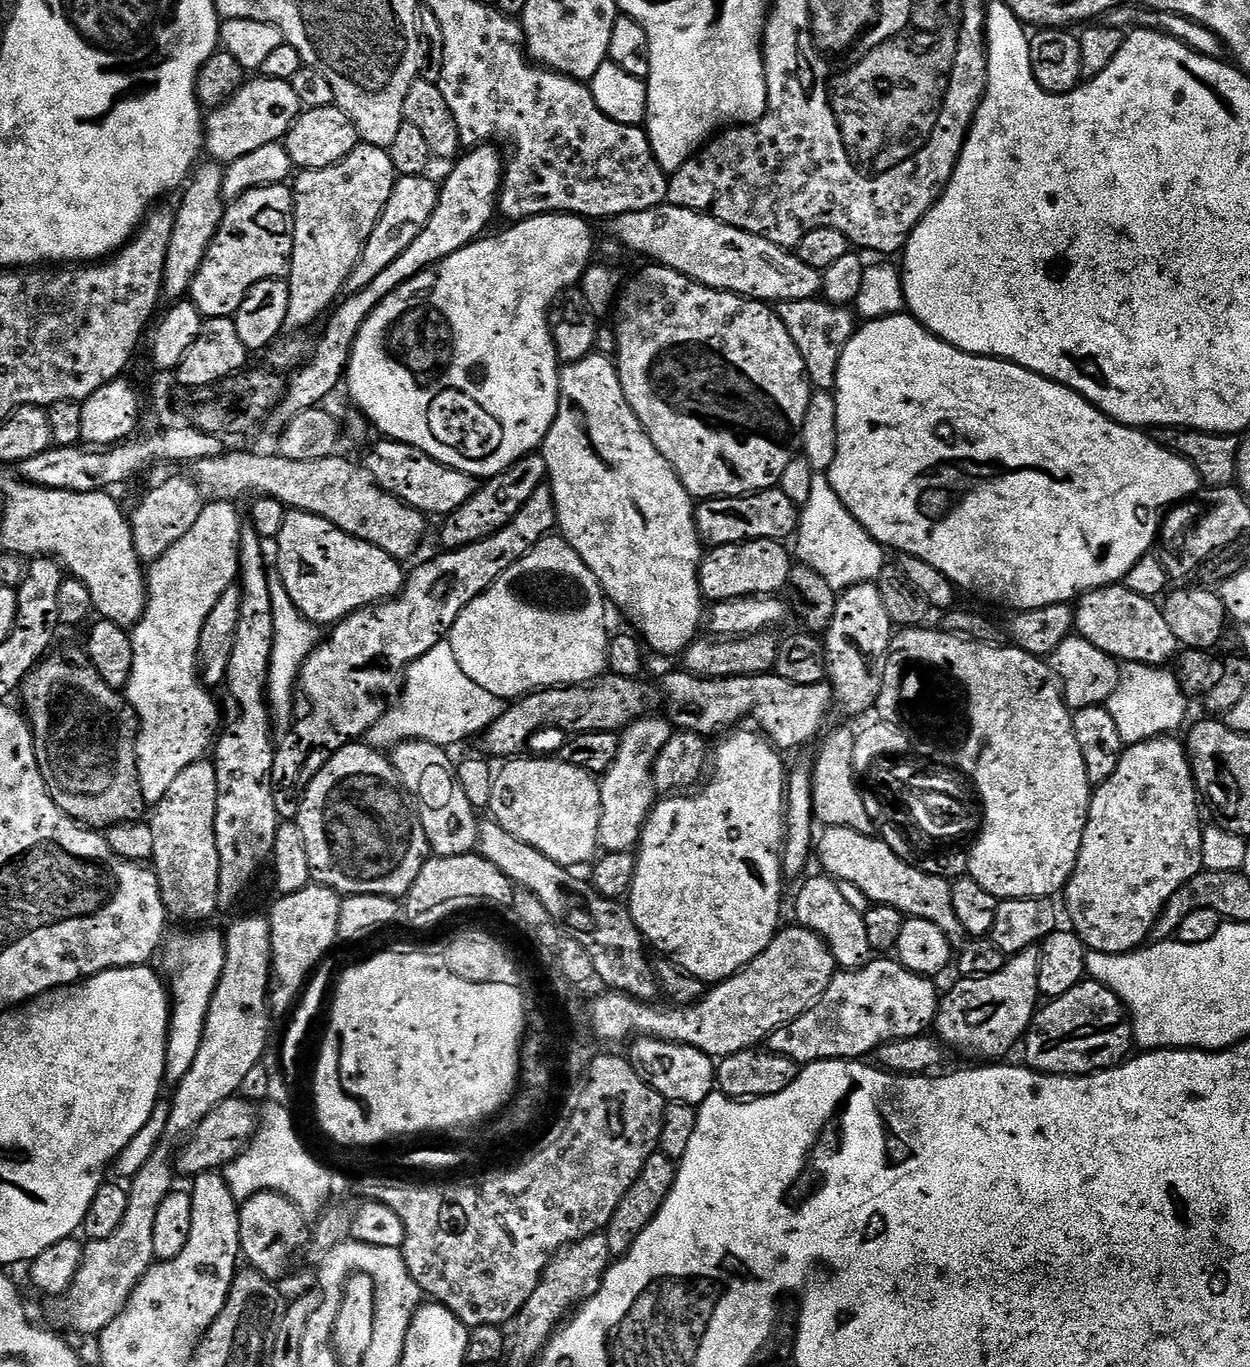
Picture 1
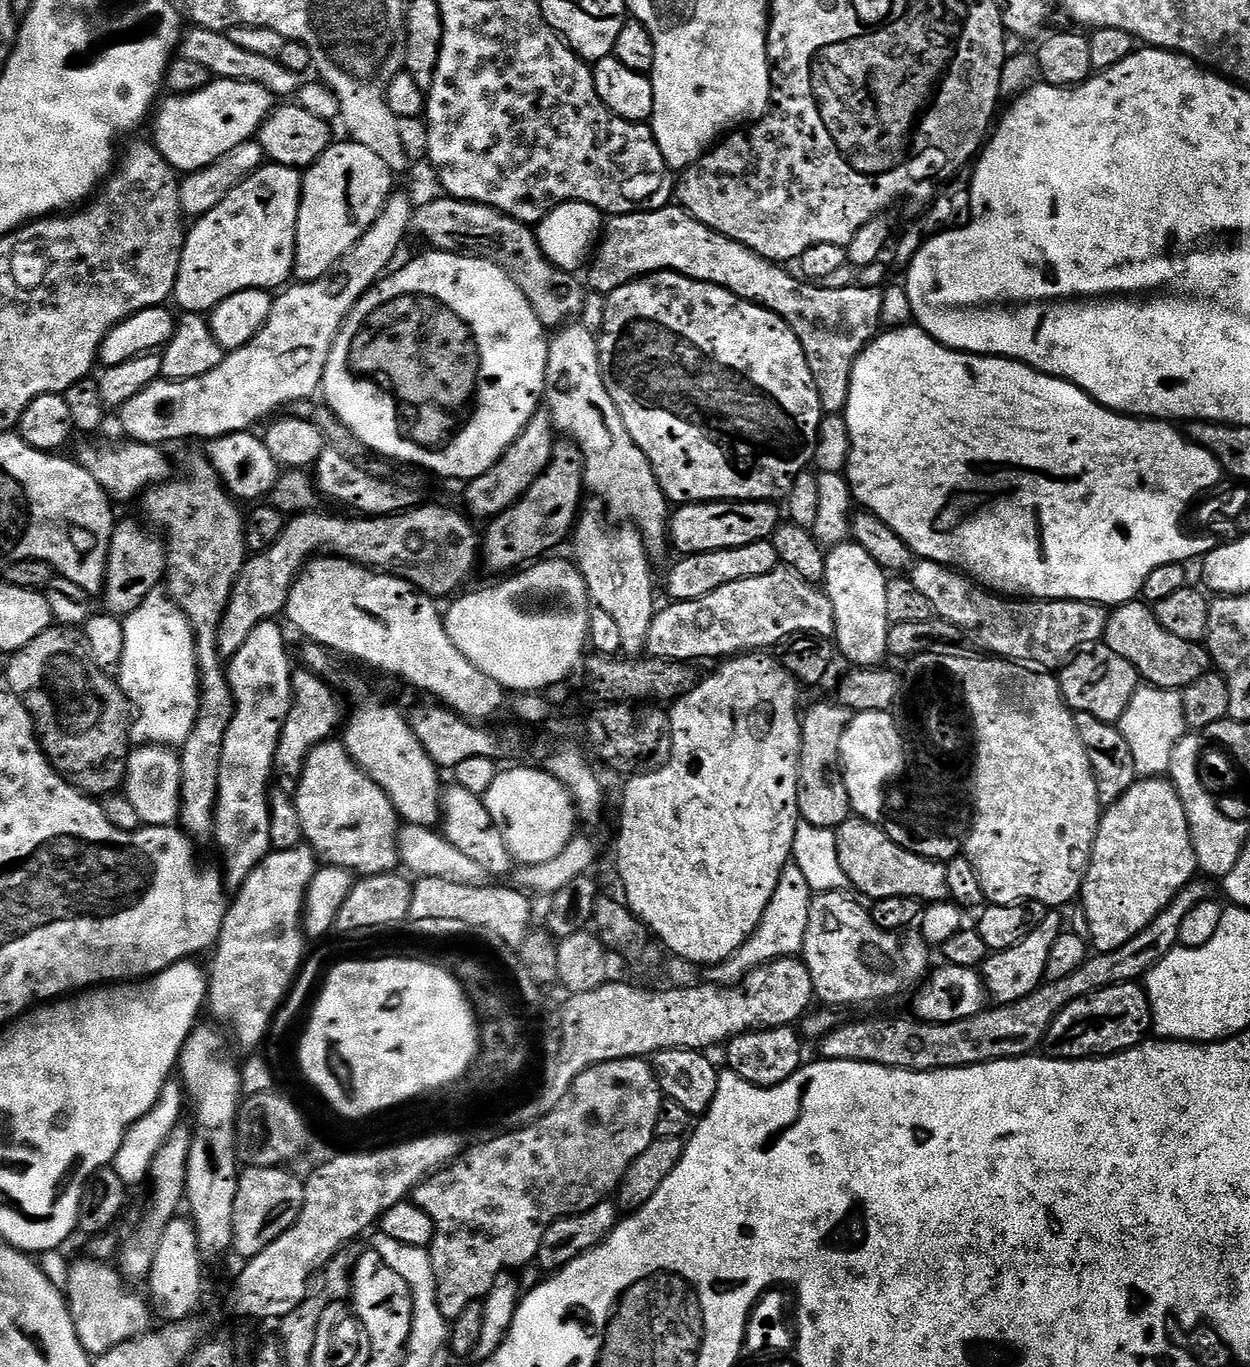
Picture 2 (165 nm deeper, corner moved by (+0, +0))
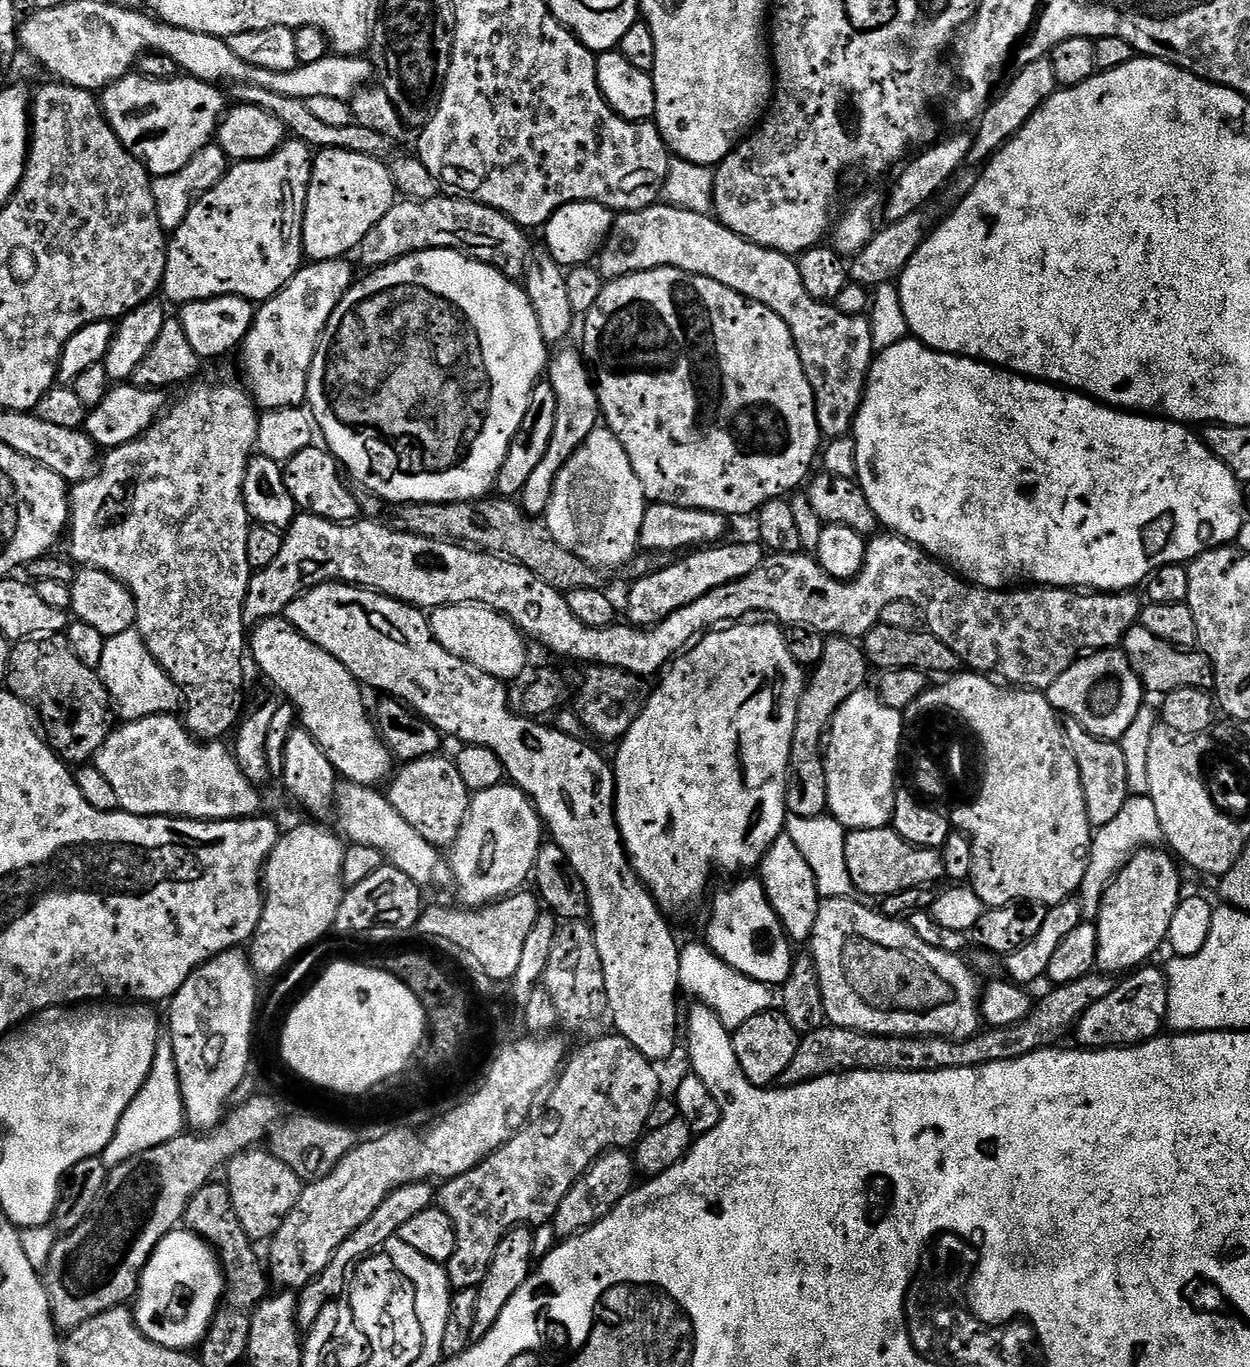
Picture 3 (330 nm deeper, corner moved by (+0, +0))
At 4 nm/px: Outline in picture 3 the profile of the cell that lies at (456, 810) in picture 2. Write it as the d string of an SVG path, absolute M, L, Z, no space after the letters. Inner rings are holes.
M424 756L421 760L412 760L404 769L391 777L386 788L388 800L426 838L426 842L444 850L456 843L460 837L460 828L468 819L468 807L472 804L466 782L458 774L458 766L444 756Z

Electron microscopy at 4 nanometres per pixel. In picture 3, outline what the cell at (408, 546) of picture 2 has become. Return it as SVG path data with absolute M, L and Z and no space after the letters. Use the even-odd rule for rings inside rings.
M300 514L284 532L278 558L274 558L270 566L253 571L252 581L246 590L244 623L255 626L263 620L283 617L290 602L298 599L301 592L333 582L371 588L373 592L380 592L421 610L435 610L451 604L483 604L493 608L495 612L504 613L525 637L533 636L538 643L545 644L554 655L561 656L564 660L577 660L580 666L626 670L641 678L652 676L655 672L663 673L677 656L691 648L697 640L745 618L755 617L752 616L755 612L761 612L764 615L761 617L764 618L775 618L784 626L807 626L825 634L835 634L839 639L857 641L863 639L879 623L882 610L890 602L905 600L914 602L914 606L920 608L927 631L946 642L946 646L950 646L950 650L954 650L954 654L958 654L958 658L971 671L991 674L1012 686L1047 690L1081 654L1115 649L1123 641L1125 634L1138 623L1142 607L1141 597L1139 600L1137 593L1132 590L1097 592L1024 586L1021 587L1024 588L1021 592L1012 592L1016 590L981 588L968 583L951 568L941 564L936 557L929 556L924 549L911 544L904 537L878 534L869 541L863 568L854 580L835 580L808 554L772 554L765 559L763 566L754 570L754 574L738 582L718 586L718 590L710 590L710 594L702 594L698 602L690 602L690 606L674 610L674 614L670 614L662 622L648 627L631 622L617 622L599 628L585 626L576 617L574 610L570 610L570 602L565 593L550 586L550 582L542 582L542 578L534 574L534 570L526 570L526 566L522 566L517 560L509 560L490 552L478 552L451 540L422 538L414 531L399 532L387 528L385 524L376 524L373 520L360 518L347 524L335 524L333 520L324 520L320 516Z

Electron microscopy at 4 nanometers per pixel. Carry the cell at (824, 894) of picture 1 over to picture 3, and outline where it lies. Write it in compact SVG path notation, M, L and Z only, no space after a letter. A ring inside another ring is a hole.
M843 896L833 900L825 899L820 905L817 921L814 922L812 937L810 939L810 955L816 966L817 978L820 979L822 1002L827 1023L838 1028L849 1028L852 1032L869 1032L871 1036L945 1036L947 1040L969 1040L981 1031L982 1021L980 1019L980 993L981 985L976 985L977 973L971 967L963 964L960 956L950 954L946 950L938 950L922 938L912 928L911 923L900 918L885 916L883 912L875 907L867 908L859 899Z

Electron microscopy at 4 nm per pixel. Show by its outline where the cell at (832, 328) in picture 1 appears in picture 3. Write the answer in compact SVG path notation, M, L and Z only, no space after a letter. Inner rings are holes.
M657 202L637 212L619 213L613 219L610 234L606 238L604 247L598 253L599 260L598 271L605 281L617 280L635 272L645 272L655 268L677 268L690 274L714 278L714 282L722 282L722 286L730 286L730 290L754 302L762 302L762 306L774 310L774 314L778 314L778 318L782 318L782 322L790 326L790 334L802 358L806 378L810 378L821 437L836 440L853 431L856 415L864 400L868 371L872 369L874 359L872 321L867 315L851 316L850 313L836 308L840 306L835 303L810 298L810 293L806 291L806 285L802 282L802 274L798 274L798 266L793 257L782 254L778 250L763 248L734 234L734 230L720 223L715 215L675 208L673 204L667 202Z

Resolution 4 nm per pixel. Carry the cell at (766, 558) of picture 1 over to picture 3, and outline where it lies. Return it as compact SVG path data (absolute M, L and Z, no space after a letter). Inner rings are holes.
M721 542L715 546L701 547L680 558L685 560L677 559L670 566L666 566L666 570L658 570L646 578L635 581L631 585L633 588L628 592L627 619L637 626L657 624L670 614L674 614L674 610L682 610L682 606L690 606L690 602L698 602L702 594L710 594L710 590L718 590L718 586L738 582L763 566L766 559L766 549L763 544L728 543Z

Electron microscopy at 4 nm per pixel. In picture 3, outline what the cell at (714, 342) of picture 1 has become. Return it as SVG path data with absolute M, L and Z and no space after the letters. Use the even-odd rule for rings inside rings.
M655 268L607 281L598 302L594 302L594 310L590 310L588 315L583 317L582 324L582 352L587 363L594 369L596 393L600 399L600 410L606 427L618 438L618 442L622 442L649 501L657 504L677 504L683 508L701 508L707 512L717 512L735 518L744 516L747 512L759 512L766 502L795 493L799 489L796 487L809 479L813 471L812 463L815 460L817 463L822 452L814 390L810 386L810 378L806 378L806 370L790 334L790 326L786 326L786 322L782 322L782 318L778 318L774 310L762 306L762 302L754 302L730 290L730 286L722 286L722 282L714 282L714 278L690 274L677 268Z

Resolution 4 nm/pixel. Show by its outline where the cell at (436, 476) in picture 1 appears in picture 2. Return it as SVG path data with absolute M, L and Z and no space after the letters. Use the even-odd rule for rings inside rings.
M326 446L314 465L314 483L317 493L344 508L349 508L349 513L359 514L364 518L374 516L394 516L417 507L421 503L420 496L412 488L403 488L392 480L379 480L368 472L363 472L356 465L355 459L338 454L331 446Z

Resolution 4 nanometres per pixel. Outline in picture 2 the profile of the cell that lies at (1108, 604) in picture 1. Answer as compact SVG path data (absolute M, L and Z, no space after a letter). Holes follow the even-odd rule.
M1144 602L1113 607L1106 622L1102 642L1107 648L1114 650L1114 654L1126 658L1126 662L1134 666L1141 681L1153 688L1183 690L1214 668L1212 657L1208 655L1203 643L1182 642L1182 638L1170 634L1170 630L1165 630L1158 622L1155 611Z

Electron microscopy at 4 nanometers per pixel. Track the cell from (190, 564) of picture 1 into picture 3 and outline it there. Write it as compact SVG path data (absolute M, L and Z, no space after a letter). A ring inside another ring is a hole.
M133 630L107 637L102 650L102 666L98 669L113 705L124 711L123 719L141 720L147 716L166 716L182 708L180 687L168 677L166 670L150 654L140 633Z

